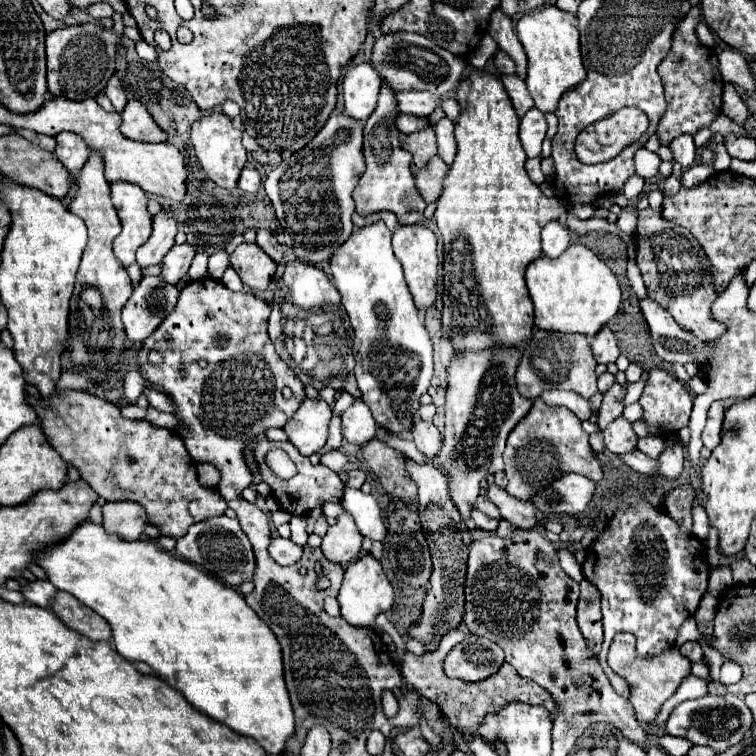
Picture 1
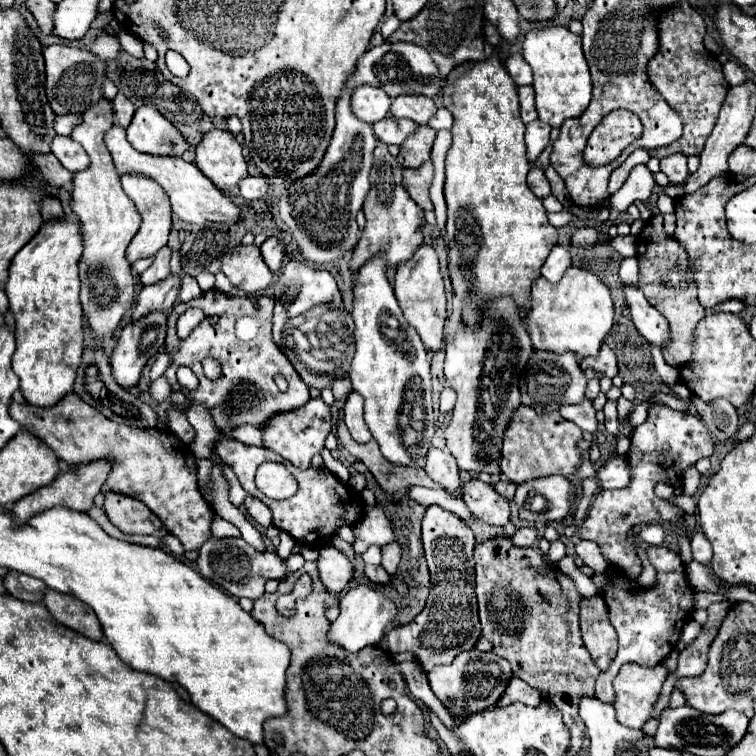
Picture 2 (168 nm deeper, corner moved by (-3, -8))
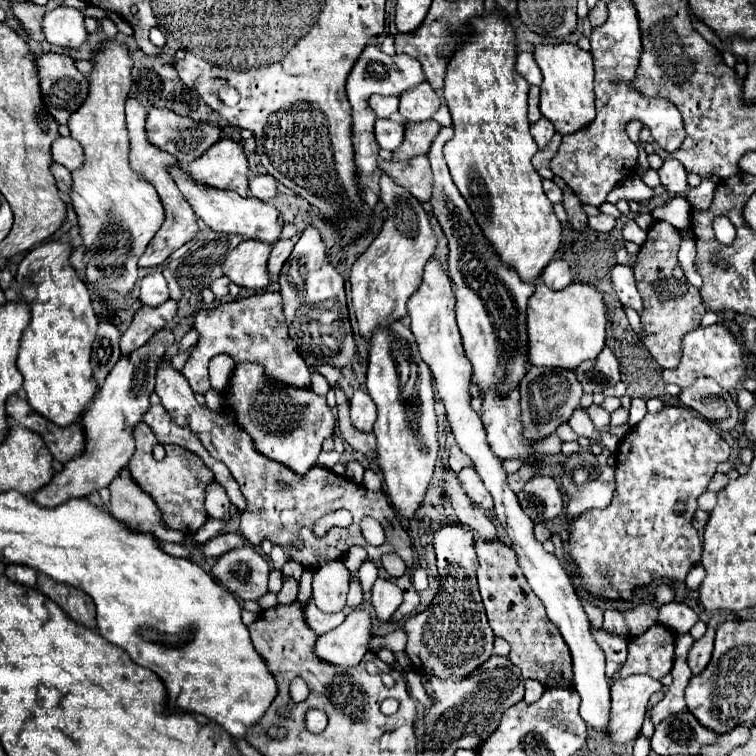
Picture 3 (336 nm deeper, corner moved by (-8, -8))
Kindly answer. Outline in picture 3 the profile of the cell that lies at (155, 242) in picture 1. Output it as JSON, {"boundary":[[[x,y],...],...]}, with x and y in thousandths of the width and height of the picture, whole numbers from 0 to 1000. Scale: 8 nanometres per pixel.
{"boundary":[[[200,360],[187,370],[187,389],[184,397],[194,405],[208,405],[224,397],[224,381],[221,370],[216,368],[213,360]]]}

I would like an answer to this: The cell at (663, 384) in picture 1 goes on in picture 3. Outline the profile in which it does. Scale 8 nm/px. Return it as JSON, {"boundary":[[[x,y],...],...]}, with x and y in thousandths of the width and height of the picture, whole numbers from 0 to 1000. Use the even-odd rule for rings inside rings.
{"boundary":[[[880,537],[869,548],[856,548],[819,587],[816,651],[808,667],[800,675],[776,675],[766,680],[753,696],[753,733],[766,751],[769,778],[806,794],[829,794],[837,788],[840,778],[856,775],[866,765],[880,765],[882,770],[906,767],[911,751],[927,738],[927,717],[922,701],[914,696],[922,659],[933,651],[940,630],[946,627],[946,616],[959,608],[964,608],[962,585],[935,556],[919,550],[914,542]],[[898,664],[906,667],[903,677],[893,675]]]}

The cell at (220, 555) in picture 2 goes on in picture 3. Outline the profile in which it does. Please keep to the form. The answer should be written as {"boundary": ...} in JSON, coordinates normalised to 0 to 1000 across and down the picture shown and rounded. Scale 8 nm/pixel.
{"boundary":[[[332,722],[303,728],[279,751],[287,770],[321,794],[343,794],[353,786],[356,741]]]}

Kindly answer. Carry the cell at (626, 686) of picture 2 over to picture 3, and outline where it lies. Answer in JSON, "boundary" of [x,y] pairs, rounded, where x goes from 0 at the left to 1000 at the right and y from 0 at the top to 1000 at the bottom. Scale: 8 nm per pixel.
{"boundary":[[[853,892],[836,893],[808,905],[811,955],[806,960],[806,974],[811,981],[827,984],[845,974],[858,923],[874,910],[877,905],[872,899]]]}

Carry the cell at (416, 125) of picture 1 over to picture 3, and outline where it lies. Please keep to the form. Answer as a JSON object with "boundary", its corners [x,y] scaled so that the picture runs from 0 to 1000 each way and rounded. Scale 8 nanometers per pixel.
{"boundary":[[[496,159],[496,180],[504,196],[522,198],[536,183],[536,164],[522,159]]]}

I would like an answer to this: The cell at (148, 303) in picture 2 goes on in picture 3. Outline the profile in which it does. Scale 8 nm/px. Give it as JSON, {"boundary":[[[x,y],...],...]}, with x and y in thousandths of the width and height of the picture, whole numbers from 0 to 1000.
{"boundary":[[[221,397],[213,405],[187,405],[187,410],[179,413],[173,431],[160,444],[160,466],[176,466],[176,460],[184,460],[202,444],[208,437],[218,434],[229,418],[234,415],[234,397]]]}

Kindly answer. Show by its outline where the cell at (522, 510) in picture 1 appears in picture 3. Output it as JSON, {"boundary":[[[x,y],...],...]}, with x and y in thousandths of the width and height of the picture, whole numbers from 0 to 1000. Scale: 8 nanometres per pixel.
{"boundary":[[[612,619],[604,630],[607,630],[618,656],[623,659],[623,664],[631,667],[634,672],[644,675],[647,680],[652,680],[652,656],[644,651],[644,646],[642,646],[639,635],[631,630],[628,619]]]}

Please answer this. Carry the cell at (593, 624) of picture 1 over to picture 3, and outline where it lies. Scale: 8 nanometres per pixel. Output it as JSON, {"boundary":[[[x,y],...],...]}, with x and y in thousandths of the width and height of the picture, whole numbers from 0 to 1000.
{"boundary":[[[782,828],[782,839],[784,839],[787,849],[795,854],[795,860],[800,862],[803,894],[808,894],[811,889],[819,889],[821,878],[829,870],[829,857],[827,857],[829,847],[827,847],[827,841],[808,839],[800,831],[787,831],[787,828]]]}

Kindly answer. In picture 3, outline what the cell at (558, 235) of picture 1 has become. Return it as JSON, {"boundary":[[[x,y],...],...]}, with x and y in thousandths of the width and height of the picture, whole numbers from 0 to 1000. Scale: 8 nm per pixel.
{"boundary":[[[731,344],[726,347],[726,352],[718,357],[718,373],[731,381],[731,384],[742,384],[755,373],[755,354],[750,344]]]}

